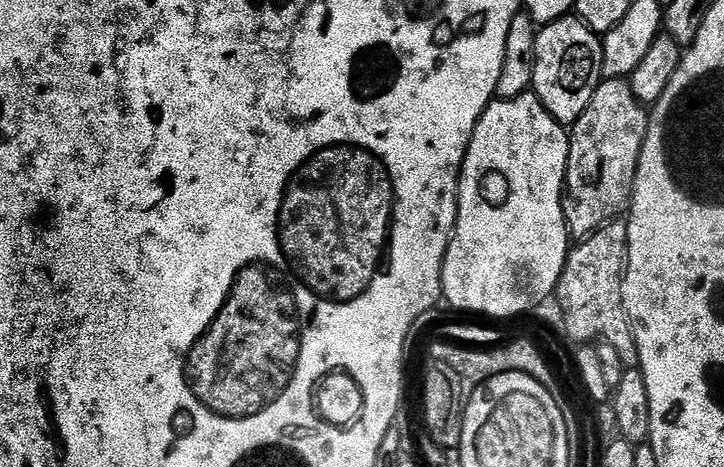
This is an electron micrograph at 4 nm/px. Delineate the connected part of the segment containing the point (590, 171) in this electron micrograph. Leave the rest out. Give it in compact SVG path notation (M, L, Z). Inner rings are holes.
M601 79L600 85L594 90L594 98L590 98L590 106L586 106L586 110L582 110L582 114L570 125L564 219L567 220L569 233L573 237L593 236L603 224L617 219L629 207L632 190L636 186L636 171L640 165L642 146L646 142L649 119L649 109L641 104L627 79Z

